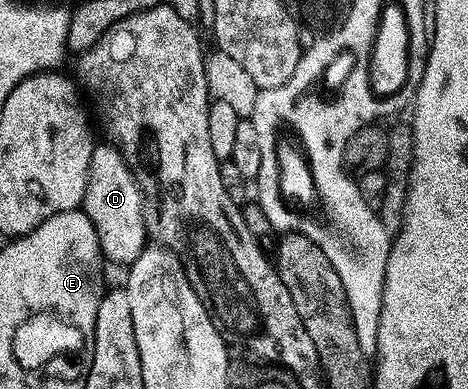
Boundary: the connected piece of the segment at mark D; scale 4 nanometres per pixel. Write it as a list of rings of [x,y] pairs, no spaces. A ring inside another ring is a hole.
[[[97,146],[90,163],[88,192],[82,210],[90,217],[98,233],[105,260],[109,264],[117,263],[118,266],[124,267],[123,269],[130,269],[150,246],[144,189],[119,147],[107,146]]]

